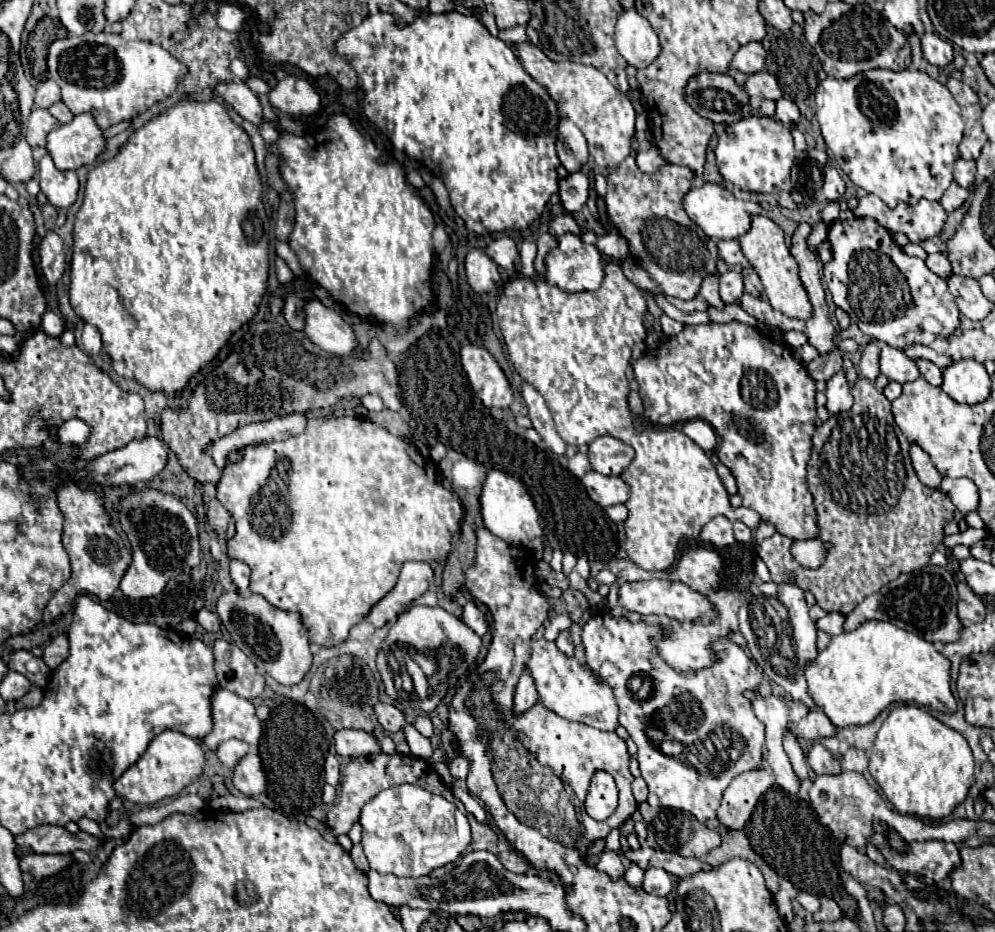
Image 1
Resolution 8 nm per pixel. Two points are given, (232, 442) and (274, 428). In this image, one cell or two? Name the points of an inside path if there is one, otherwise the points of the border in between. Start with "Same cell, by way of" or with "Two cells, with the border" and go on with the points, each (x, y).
Same cell, by way of (253, 430)

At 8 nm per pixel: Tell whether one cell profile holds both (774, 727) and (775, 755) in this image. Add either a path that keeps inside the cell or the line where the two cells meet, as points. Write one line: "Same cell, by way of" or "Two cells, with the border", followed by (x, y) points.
Same cell, by way of (775, 741)

